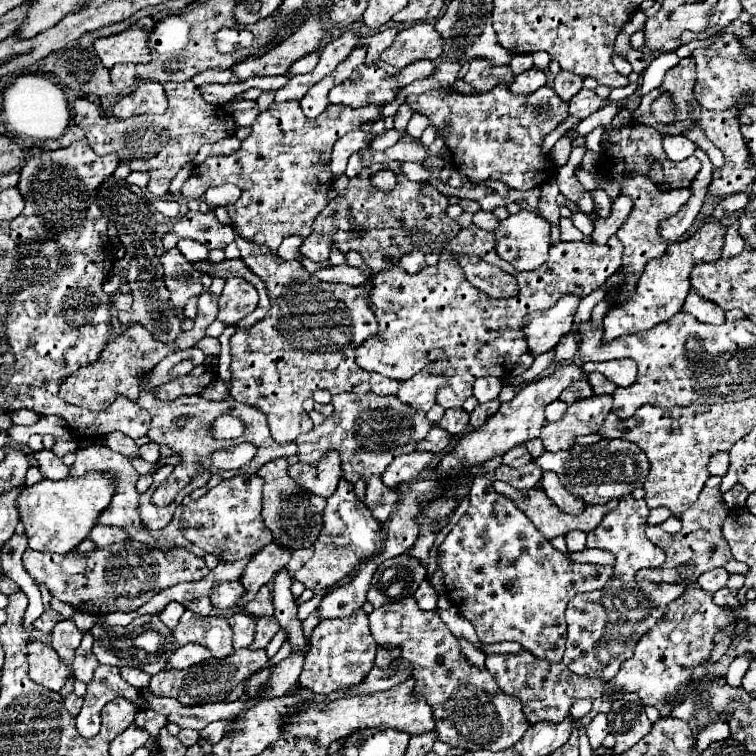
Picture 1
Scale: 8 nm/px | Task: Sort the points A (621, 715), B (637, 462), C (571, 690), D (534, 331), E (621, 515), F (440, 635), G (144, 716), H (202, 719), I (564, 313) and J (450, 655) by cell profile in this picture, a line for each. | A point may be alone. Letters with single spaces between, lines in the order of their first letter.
A
B
C
D I
E
F J
G
H

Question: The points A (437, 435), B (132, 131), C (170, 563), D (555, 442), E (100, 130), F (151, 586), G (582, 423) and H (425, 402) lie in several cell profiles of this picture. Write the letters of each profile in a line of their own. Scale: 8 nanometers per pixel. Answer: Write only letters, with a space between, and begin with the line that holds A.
A
B E
C F
D G
H

